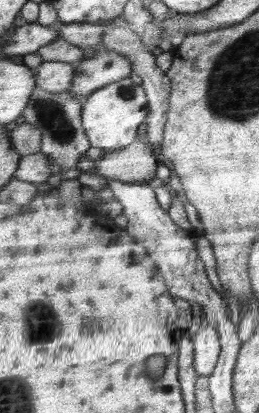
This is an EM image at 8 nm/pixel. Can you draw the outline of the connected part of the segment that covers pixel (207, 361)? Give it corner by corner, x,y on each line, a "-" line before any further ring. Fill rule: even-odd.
209,324
193,337
195,342
196,368
200,376
209,377
217,370
223,353
221,332
218,326

